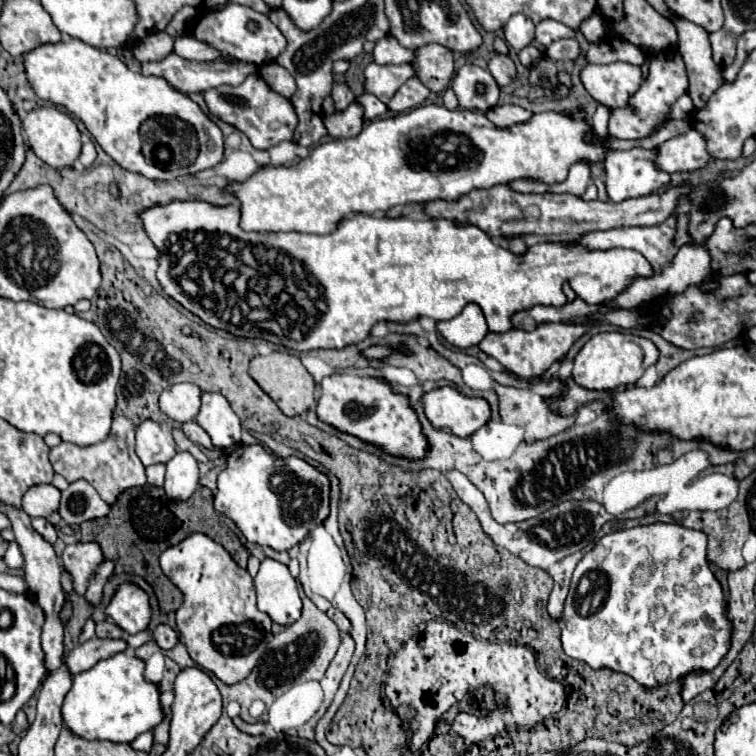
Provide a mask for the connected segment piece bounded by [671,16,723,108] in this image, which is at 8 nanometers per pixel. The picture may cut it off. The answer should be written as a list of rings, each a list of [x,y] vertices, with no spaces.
[[[673,16],[671,22],[675,24],[679,36],[677,50],[687,66],[687,76],[691,76],[689,94],[695,108],[703,108],[709,96],[719,88],[719,84],[723,84],[721,70],[717,70],[719,66],[711,58],[709,34],[697,24],[691,24],[679,16]]]

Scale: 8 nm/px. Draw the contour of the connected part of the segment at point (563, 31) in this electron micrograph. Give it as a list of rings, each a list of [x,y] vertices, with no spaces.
[[[543,20],[537,24],[535,36],[537,36],[537,42],[543,44],[543,48],[547,48],[551,42],[555,42],[559,38],[573,38],[575,30],[569,26],[563,26],[557,20]]]

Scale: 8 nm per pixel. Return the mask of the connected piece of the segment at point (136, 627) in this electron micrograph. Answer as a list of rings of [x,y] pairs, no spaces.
[[[123,584],[107,606],[107,616],[115,620],[127,634],[137,634],[147,628],[151,618],[149,598],[135,584]]]

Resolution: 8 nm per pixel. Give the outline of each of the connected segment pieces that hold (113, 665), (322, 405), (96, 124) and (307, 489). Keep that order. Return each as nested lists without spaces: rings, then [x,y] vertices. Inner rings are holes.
[[[119,652],[73,678],[73,688],[63,704],[63,720],[81,738],[131,744],[139,734],[153,730],[163,720],[159,696],[159,684],[145,680],[145,662]]]
[[[335,372],[321,380],[321,396],[317,404],[319,420],[339,428],[341,432],[359,436],[365,442],[381,446],[393,456],[421,458],[427,450],[427,440],[421,434],[417,414],[409,408],[407,396],[395,394],[383,378],[359,378],[345,372]]]
[[[69,38],[57,44],[41,44],[23,54],[25,76],[35,90],[35,94],[45,100],[67,108],[69,114],[75,114],[85,128],[93,134],[97,144],[125,170],[143,174],[151,180],[173,180],[185,174],[197,174],[201,170],[213,168],[223,160],[223,134],[215,122],[211,122],[203,110],[185,94],[171,88],[163,78],[143,76],[131,72],[125,62],[117,56],[93,48],[79,38]],[[187,144],[195,144],[191,150]]]
[[[261,444],[253,446],[237,446],[227,456],[227,468],[217,478],[217,494],[215,494],[215,510],[231,518],[247,542],[269,546],[273,550],[291,550],[299,544],[311,530],[313,524],[323,524],[329,514],[329,480],[325,474],[309,466],[305,460],[289,456],[277,458],[267,452]]]

